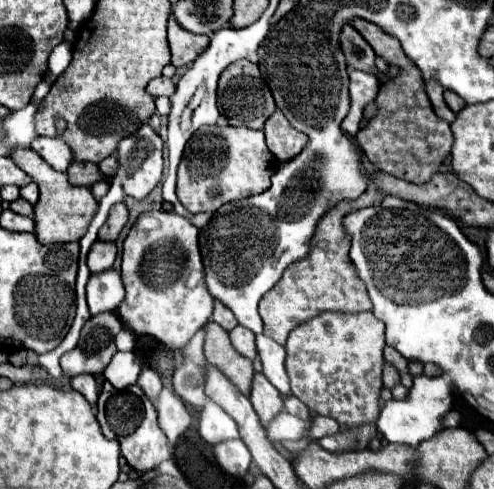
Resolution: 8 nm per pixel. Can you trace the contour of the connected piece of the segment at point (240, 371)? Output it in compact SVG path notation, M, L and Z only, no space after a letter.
M219 323L205 325L207 339L205 339L205 357L211 365L221 369L225 377L229 377L243 395L249 395L251 381L253 381L253 363L247 357L241 357L229 341L227 331Z

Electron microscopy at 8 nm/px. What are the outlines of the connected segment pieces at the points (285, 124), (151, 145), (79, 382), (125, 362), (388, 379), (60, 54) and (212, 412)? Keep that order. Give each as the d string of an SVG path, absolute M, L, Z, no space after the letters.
M279 109L265 123L265 137L267 137L269 151L279 161L293 159L309 143L309 137L305 133L297 131Z
M143 125L139 133L121 141L117 149L117 159L119 159L117 177L123 183L125 195L131 195L135 199L145 199L153 191L153 187L159 183L163 173L163 141L149 125Z
M81 375L81 377L71 379L71 387L73 387L75 391L79 391L79 393L81 393L93 407L97 405L99 391L97 391L97 385L95 385L93 375Z
M117 351L105 369L105 377L115 389L125 389L125 387L137 383L141 369L143 369L143 365L135 353Z
M385 363L385 367L383 367L383 385L389 389L399 385L399 371L391 363Z
M63 41L49 55L49 71L47 71L45 81L49 85L53 85L57 81L57 77L69 67L69 63L71 63L71 45L69 45L69 41Z
M211 399L203 405L201 415L199 415L199 435L203 437L205 443L217 445L227 439L239 437L235 421Z

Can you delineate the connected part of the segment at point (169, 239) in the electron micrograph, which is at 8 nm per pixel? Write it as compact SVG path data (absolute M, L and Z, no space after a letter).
M149 211L137 219L123 243L121 275L127 297L117 313L135 335L155 337L175 355L213 315L213 297L205 289L197 235L199 229L189 219L177 213Z

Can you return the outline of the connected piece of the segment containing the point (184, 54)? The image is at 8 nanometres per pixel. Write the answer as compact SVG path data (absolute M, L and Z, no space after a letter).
M169 15L167 38L171 52L171 63L175 67L183 67L193 63L201 51L209 45L207 35L197 35L187 29L183 29L173 15Z

